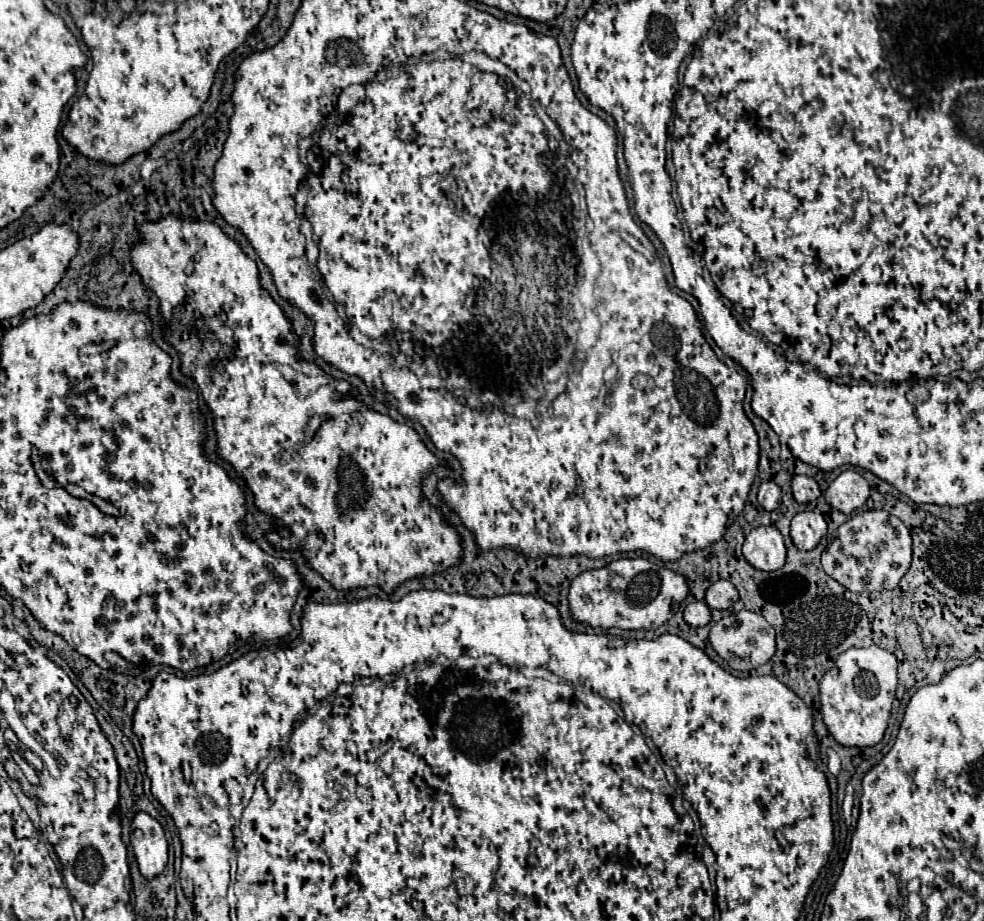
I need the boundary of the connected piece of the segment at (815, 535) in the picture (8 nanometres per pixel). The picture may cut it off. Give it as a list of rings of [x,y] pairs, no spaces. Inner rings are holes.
[[[801,511],[791,521],[791,539],[799,551],[811,551],[827,533],[827,523],[819,511]]]

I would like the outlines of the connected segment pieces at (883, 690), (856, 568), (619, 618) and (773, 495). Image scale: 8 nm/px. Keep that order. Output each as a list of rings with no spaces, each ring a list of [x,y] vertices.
[[[881,647],[847,649],[819,681],[821,713],[829,735],[845,747],[873,747],[883,739],[897,689],[897,659]]]
[[[881,509],[851,517],[837,529],[835,541],[821,557],[823,569],[849,591],[885,591],[895,589],[911,565],[909,529],[893,515]]]
[[[643,557],[637,559],[617,559],[601,569],[593,571],[583,571],[579,577],[573,579],[569,587],[569,609],[571,617],[577,623],[585,623],[589,627],[599,627],[599,629],[657,629],[663,625],[667,619],[673,617],[673,603],[681,603],[689,593],[687,579],[681,573],[675,573],[663,565],[655,565]]]
[[[765,481],[759,487],[759,503],[765,511],[773,511],[781,503],[781,489],[773,481]]]

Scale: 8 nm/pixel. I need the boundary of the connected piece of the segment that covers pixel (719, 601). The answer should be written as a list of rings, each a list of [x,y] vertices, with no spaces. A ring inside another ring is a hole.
[[[719,579],[717,583],[713,583],[707,593],[705,593],[705,601],[709,605],[709,609],[729,609],[735,601],[739,601],[739,593],[737,589],[733,587],[733,583],[725,581],[725,579]]]

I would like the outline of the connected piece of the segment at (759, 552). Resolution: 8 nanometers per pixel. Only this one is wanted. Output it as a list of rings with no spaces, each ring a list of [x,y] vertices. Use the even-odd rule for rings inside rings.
[[[755,527],[743,543],[743,557],[759,571],[777,571],[785,565],[783,535],[775,527]]]

